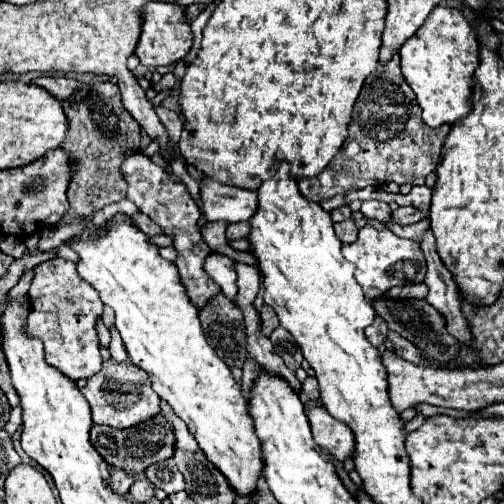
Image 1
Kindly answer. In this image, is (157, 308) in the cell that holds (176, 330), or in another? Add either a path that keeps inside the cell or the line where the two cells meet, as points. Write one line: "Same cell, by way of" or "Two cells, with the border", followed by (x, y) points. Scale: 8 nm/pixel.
Same cell, by way of (173, 315)

